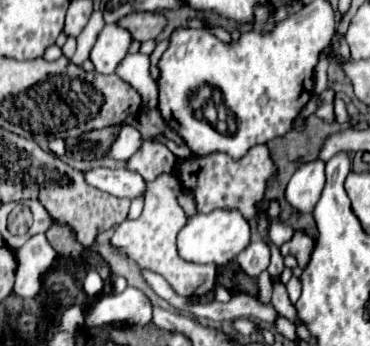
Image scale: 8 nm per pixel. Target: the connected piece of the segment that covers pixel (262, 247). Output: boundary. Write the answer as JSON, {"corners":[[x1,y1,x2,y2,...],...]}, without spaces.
{"corners":[[254,239,238,255,238,265,250,277,258,277,262,271,266,271,268,263,270,263,270,247,268,243,264,243,264,239]]}

